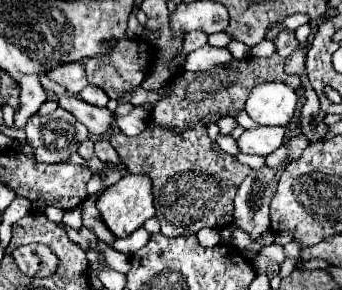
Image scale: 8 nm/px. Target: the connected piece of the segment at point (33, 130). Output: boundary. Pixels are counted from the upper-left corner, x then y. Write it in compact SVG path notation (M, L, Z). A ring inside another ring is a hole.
M57 109L51 115L33 115L25 127L27 145L41 163L63 163L89 139L89 131L69 111Z

